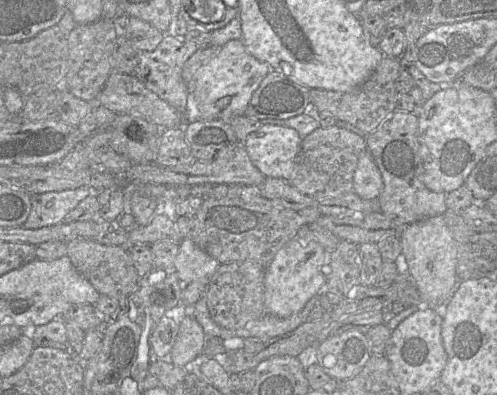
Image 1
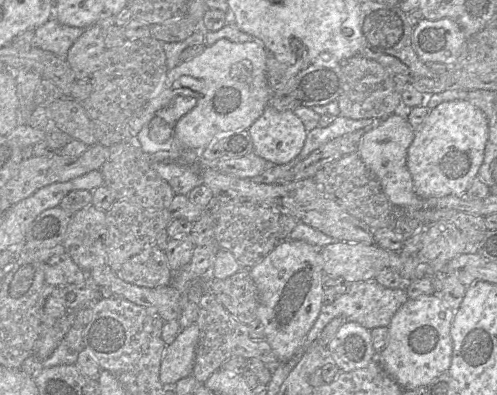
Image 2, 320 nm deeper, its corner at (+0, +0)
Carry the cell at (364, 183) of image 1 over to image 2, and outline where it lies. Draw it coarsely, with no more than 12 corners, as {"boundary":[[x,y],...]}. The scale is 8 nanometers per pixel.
{"boundary":[[392,114],[358,153],[397,208],[429,209],[407,166],[415,131]]}

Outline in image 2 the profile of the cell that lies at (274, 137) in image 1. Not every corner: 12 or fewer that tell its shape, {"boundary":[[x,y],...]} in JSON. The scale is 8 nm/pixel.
{"boundary":[[270,105],[248,129],[273,165],[297,157],[308,134],[292,111]]}

